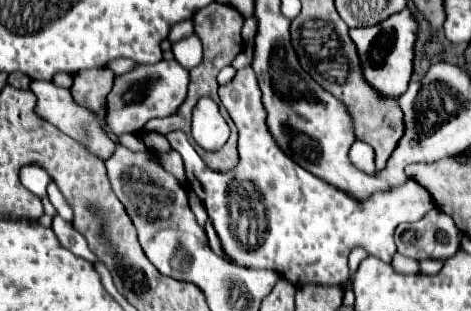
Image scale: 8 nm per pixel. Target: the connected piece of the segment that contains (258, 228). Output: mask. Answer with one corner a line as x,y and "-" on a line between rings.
251,68
239,70
229,84
221,86
221,102
227,108
229,116
233,116
235,126
239,128
237,168
229,172
213,172
195,152
187,134
181,130
169,132
169,144
183,156
189,186
205,204
207,214
213,222
213,228
221,240
223,254
231,264
237,264
243,268
269,268
299,288
309,284
339,286
349,278
347,256
353,248
361,246
363,250
367,250
367,254
383,262
391,262
395,254
393,230
397,228
397,224
421,220
431,208
435,208
431,194
413,180
389,192
375,192
369,198
359,200
339,190
337,186
313,176
311,172
305,172
297,162
293,162
287,154
283,154
281,148
271,138
265,126
265,108
261,104
261,90
259,90
255,72

